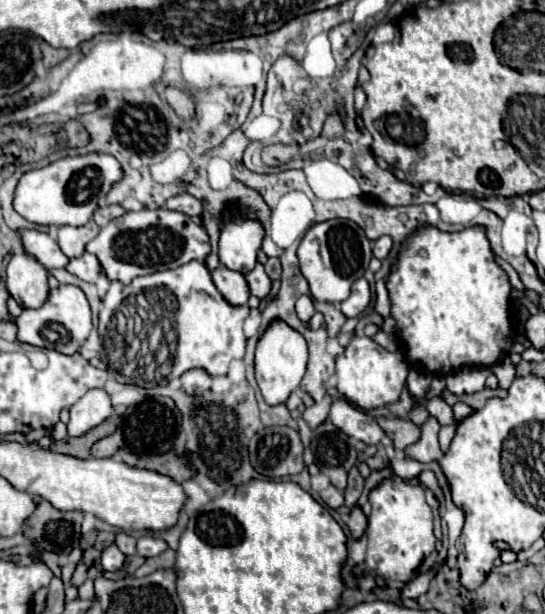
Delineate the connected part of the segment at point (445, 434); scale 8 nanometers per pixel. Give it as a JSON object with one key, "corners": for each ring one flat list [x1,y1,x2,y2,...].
{"corners":[[443,425,441,431,439,431,439,445,443,451,449,449,449,443,453,439,453,433,455,433,455,425]]}

